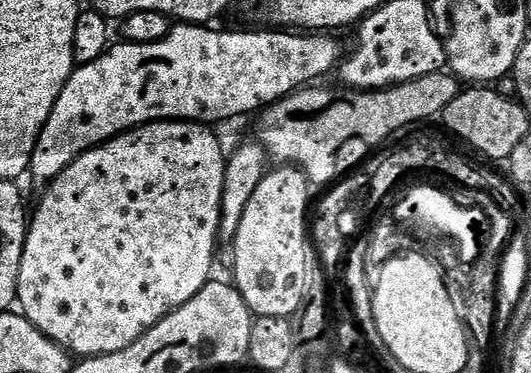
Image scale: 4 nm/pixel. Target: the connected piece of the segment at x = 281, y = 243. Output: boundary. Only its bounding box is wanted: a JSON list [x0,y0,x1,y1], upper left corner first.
[233,167,309,317]

